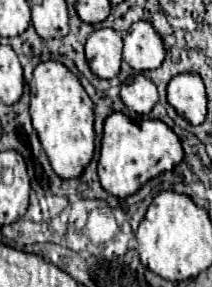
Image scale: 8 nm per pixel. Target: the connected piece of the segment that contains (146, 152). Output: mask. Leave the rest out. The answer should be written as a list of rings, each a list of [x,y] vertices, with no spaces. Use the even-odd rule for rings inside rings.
[[[114,112],[104,122],[104,138],[98,160],[98,176],[102,188],[116,196],[128,198],[138,192],[148,180],[172,170],[184,158],[180,138],[160,120],[130,120]]]

